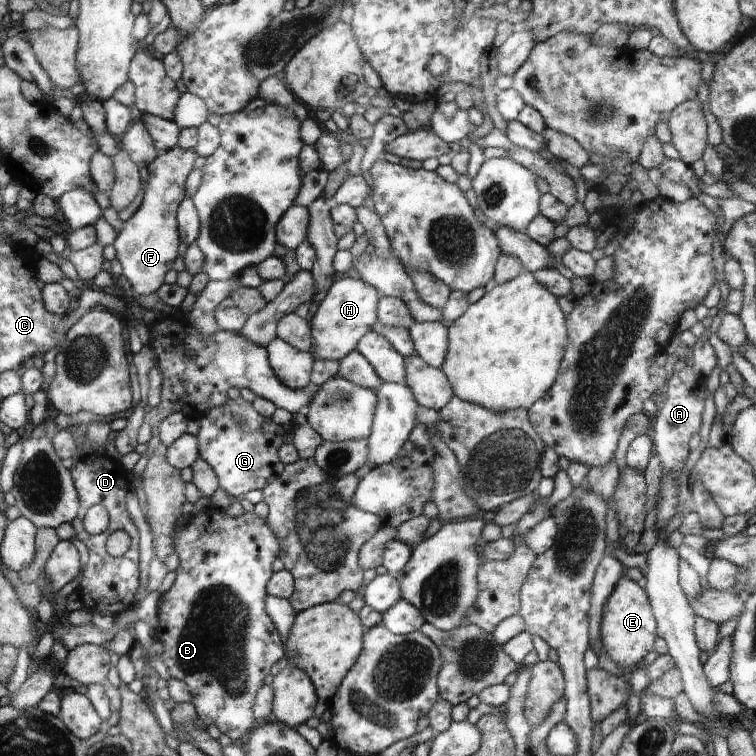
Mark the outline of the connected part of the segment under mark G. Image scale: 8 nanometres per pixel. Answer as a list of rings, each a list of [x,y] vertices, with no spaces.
[[[241,396],[234,400],[225,398],[224,402],[222,409],[211,405],[207,413],[200,416],[200,432],[196,438],[199,457],[215,471],[219,488],[235,501],[252,490],[262,491],[282,474],[285,465],[280,461],[279,449],[284,445],[284,430],[272,418],[258,414],[253,404]]]

